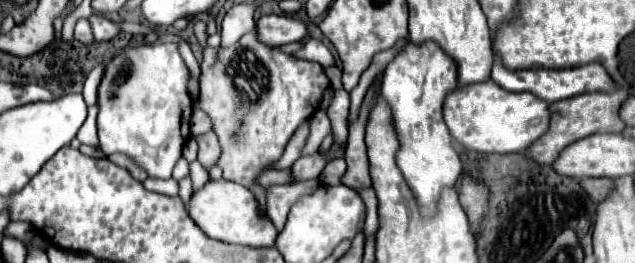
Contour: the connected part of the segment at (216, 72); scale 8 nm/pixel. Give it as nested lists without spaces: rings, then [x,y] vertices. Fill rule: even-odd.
[[[253,31],[229,49],[211,49],[205,45],[201,95],[195,101],[195,109],[207,113],[211,129],[219,137],[221,155],[217,165],[223,177],[249,187],[257,197],[261,213],[265,211],[265,189],[257,185],[259,173],[279,161],[295,129],[317,111],[327,87],[329,79],[319,63],[295,59],[277,47],[267,47]]]

